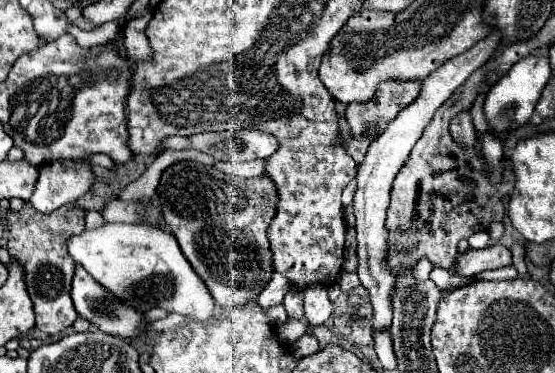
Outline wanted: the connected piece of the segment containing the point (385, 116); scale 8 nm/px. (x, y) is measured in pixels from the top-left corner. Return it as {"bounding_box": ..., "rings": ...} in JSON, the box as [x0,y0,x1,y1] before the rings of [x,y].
{"bounding_box":[347,81,421,135],"rings":[[[383,81],[369,103],[349,103],[347,121],[353,135],[363,135],[369,123],[381,123],[381,131],[397,117],[401,109],[417,99],[421,91],[419,81]]]}

